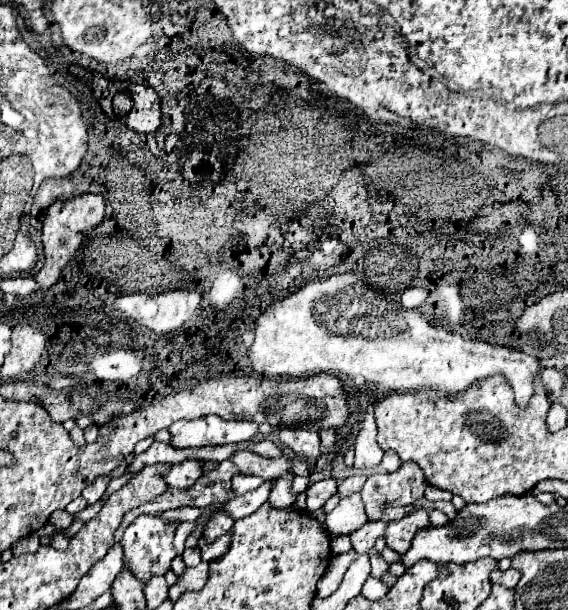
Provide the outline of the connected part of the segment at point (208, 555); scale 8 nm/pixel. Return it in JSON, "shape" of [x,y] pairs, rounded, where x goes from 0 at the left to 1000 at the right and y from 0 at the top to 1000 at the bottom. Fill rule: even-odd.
{"shape":[[[394,875],[387,885],[377,885],[377,889],[363,889],[359,882],[352,882],[349,895],[356,902],[356,918],[359,921],[384,918],[387,911],[394,911],[394,905],[401,905],[401,892],[405,892],[405,875]]]}

